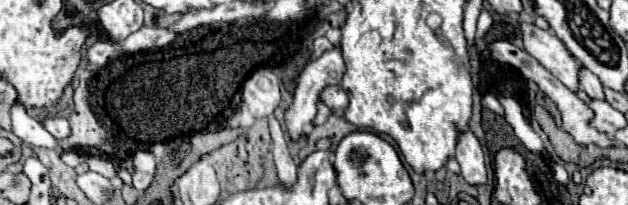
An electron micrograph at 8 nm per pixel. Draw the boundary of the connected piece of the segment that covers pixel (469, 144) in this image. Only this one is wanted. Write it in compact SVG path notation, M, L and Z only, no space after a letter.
M465 130L465 134L461 134L461 138L457 140L455 158L461 164L461 174L469 184L485 184L487 172L483 150L477 136L471 130Z

